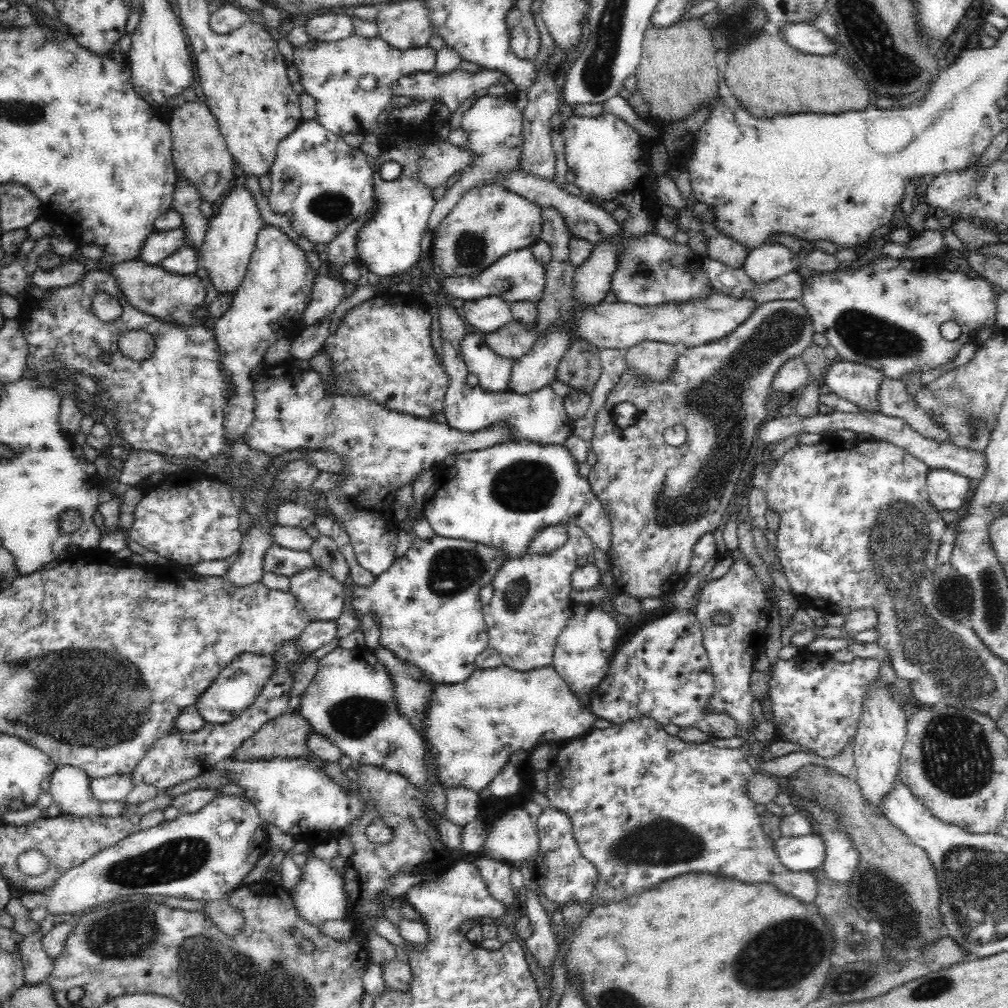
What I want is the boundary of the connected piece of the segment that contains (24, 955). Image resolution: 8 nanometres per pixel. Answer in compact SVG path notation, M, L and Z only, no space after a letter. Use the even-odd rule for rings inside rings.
M40 932L23 936L19 954L24 973L24 985L36 986L48 980L53 969L53 960L42 949Z

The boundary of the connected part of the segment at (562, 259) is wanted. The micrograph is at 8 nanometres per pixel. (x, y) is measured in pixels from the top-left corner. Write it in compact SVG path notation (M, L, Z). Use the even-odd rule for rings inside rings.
M545 208L542 209L542 229L540 234L540 241L546 242L550 246L551 258L550 262L544 265L544 286L542 286L542 298L537 303L536 322L532 322L532 326L526 326L522 322L515 320L505 324L496 332L488 333L483 337L483 341L490 349L494 349L496 354L504 358L510 358L513 361L522 358L527 352L533 349L535 342L552 327L566 327L568 331L572 331L572 336L575 340L586 341L594 347L600 349L629 349L635 344L644 341L665 342L668 344L678 344L682 342L684 346L695 347L698 345L705 345L720 338L724 338L730 332L734 332L737 326L746 320L754 312L757 307L755 299L734 298L726 296L720 291L714 290L709 299L705 301L686 301L682 304L668 303L660 306L641 307L633 305L632 303L614 301L614 302L594 302L591 304L584 304L575 300L573 295L575 289L575 270L574 265L570 263L570 240L573 235L568 231L566 223L562 215L556 209Z

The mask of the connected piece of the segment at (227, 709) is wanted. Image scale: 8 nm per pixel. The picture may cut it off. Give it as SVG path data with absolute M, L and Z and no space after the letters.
M244 652L233 658L232 662L218 673L214 682L206 687L194 702L200 717L208 724L222 725L236 721L240 716L254 704L256 697L261 693L264 682L274 672L273 655L258 655Z

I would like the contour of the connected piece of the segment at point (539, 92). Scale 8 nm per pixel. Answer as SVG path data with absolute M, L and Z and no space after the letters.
M539 72L537 81L527 90L528 105L524 108L524 144L522 144L522 167L527 174L532 174L541 180L553 182L557 173L557 155L552 147L550 138L550 119L558 109L561 109L558 98L558 88L551 75Z

